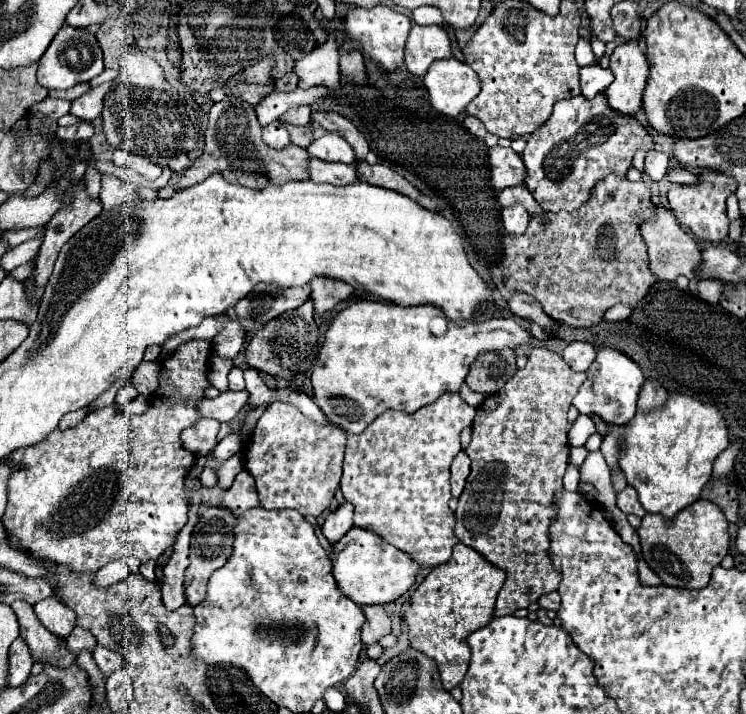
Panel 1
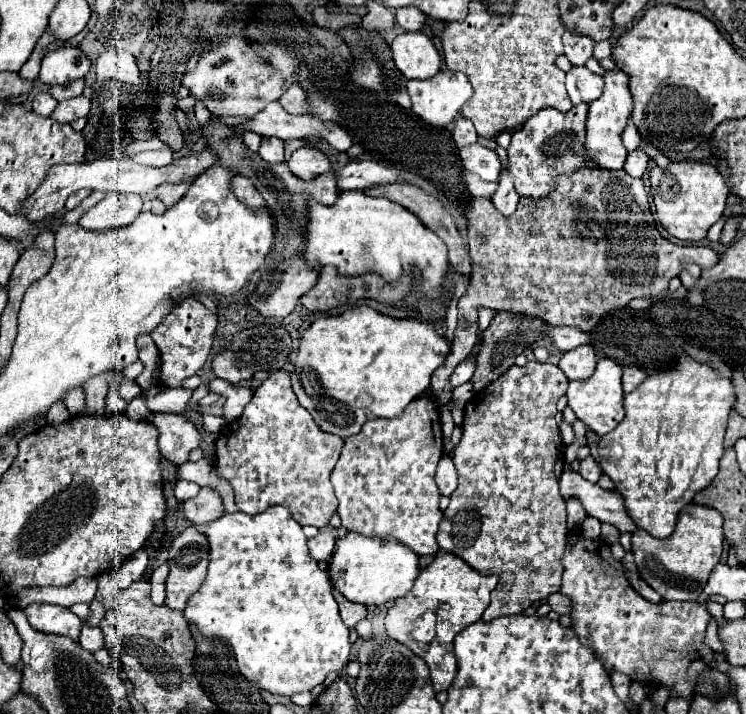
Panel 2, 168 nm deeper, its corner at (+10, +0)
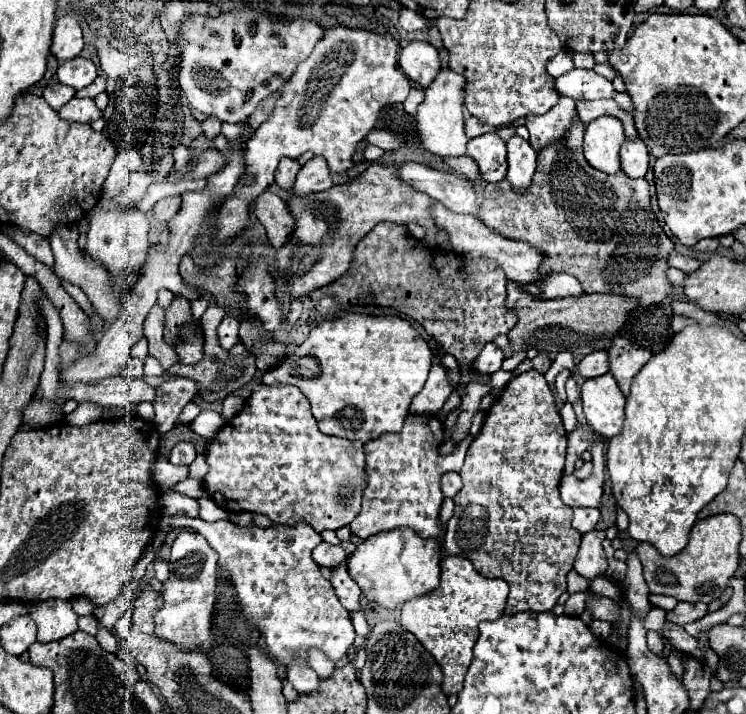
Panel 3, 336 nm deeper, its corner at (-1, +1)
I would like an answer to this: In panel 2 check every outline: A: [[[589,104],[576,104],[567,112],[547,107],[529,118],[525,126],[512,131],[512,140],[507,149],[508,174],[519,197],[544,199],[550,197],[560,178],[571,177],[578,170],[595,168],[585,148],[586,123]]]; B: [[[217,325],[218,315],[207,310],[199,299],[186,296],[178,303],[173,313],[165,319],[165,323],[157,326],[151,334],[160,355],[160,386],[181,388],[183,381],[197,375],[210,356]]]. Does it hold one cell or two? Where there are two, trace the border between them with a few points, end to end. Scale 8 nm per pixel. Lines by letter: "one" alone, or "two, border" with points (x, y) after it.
A: one
B: one

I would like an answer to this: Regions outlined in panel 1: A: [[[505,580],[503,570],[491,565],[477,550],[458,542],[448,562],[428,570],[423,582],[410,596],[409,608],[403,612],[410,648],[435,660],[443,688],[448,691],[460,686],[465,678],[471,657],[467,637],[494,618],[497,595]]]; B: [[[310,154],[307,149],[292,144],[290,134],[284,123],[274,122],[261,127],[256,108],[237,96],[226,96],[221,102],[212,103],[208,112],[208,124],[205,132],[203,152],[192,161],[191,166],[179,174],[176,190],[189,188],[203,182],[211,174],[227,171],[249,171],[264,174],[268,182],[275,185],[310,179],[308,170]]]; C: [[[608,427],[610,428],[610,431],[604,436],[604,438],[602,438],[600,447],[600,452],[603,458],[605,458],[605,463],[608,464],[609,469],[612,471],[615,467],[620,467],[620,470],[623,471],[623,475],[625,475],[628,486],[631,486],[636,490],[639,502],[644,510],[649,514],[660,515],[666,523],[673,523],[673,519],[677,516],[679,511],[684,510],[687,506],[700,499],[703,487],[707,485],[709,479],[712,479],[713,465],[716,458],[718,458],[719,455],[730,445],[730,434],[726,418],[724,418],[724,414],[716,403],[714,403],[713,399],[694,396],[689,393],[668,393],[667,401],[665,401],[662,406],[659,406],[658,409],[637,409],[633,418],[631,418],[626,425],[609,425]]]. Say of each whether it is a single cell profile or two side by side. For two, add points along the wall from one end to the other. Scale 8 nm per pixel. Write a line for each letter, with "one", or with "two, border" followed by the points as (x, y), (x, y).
A: one
B: two, border (262, 127), (262, 139), (271, 147), (281, 149), (291, 144)
C: two, border (624, 425), (622, 427), (622, 436), (619, 439), (618, 466)

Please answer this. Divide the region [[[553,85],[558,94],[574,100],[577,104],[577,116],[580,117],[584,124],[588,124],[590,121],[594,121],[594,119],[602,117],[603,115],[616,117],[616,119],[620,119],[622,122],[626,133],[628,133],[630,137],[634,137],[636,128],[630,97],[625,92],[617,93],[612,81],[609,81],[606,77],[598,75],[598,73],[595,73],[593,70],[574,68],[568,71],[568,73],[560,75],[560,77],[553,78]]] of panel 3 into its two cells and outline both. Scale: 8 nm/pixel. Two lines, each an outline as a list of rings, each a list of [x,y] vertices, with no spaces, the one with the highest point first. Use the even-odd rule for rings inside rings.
[[[571,69],[568,73],[553,78],[558,94],[577,101],[615,99],[624,110],[633,114],[633,106],[627,93],[617,93],[612,81],[593,70]]]
[[[615,99],[577,101],[576,104],[577,116],[580,117],[584,124],[588,124],[590,121],[594,121],[594,119],[602,117],[603,115],[616,117],[616,119],[620,119],[622,122],[626,133],[628,133],[630,137],[634,137],[636,128],[633,114],[628,113],[628,110],[622,109]]]

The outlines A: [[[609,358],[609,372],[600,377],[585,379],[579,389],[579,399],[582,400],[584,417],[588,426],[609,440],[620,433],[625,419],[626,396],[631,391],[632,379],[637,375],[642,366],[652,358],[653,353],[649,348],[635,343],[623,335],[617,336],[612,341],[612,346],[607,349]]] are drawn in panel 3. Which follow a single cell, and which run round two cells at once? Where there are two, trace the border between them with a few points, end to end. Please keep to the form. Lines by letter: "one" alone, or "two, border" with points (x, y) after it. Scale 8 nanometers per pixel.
A: two, border (609, 372), (615, 378), (625, 397)

